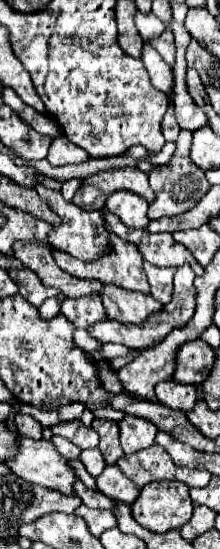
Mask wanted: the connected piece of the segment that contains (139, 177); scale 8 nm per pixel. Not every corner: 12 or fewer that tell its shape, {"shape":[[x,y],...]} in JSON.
{"shape":[[100,171],[83,181],[72,201],[86,211],[104,207],[116,191],[154,203],[144,171]]}

